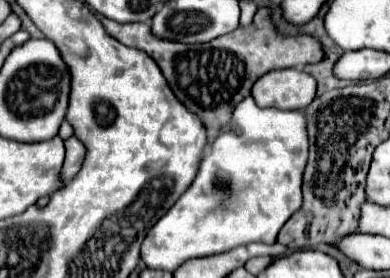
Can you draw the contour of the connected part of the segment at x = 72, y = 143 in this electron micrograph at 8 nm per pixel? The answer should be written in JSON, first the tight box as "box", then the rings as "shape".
{"box":[59,137,85,183],"shape":[[[69,137],[65,141],[65,149],[67,149],[67,155],[65,155],[65,163],[63,163],[61,173],[59,173],[61,183],[69,183],[73,179],[73,175],[77,175],[81,163],[83,163],[83,157],[85,157],[85,147],[75,137]]]}

